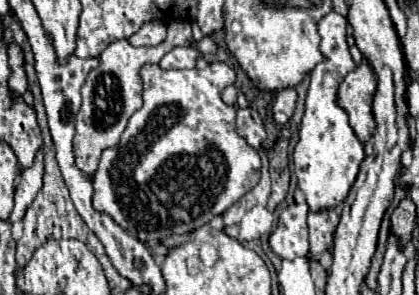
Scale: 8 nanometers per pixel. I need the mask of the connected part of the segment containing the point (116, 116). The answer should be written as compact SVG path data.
M171 21L167 39L155 47L133 47L127 39L113 41L101 55L99 65L89 73L87 83L81 89L83 101L75 119L75 163L85 173L95 173L101 153L119 143L123 129L127 127L129 117L143 105L143 81L139 71L143 65L159 63L175 47L191 47L191 23L189 21Z

